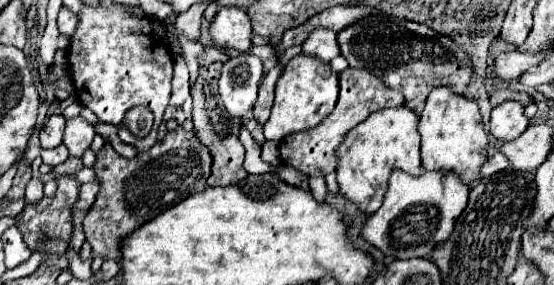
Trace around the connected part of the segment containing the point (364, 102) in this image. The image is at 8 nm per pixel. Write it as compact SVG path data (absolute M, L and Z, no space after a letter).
M347 68L339 74L339 78L341 78L341 92L339 92L339 100L337 100L335 110L323 122L319 122L319 126L313 126L311 130L305 130L299 134L289 134L287 138L283 138L283 142L279 142L279 152L283 148L281 160L287 166L303 172L305 176L327 176L329 172L335 172L337 170L335 150L337 150L339 142L343 142L343 138L347 136L349 130L353 130L359 122L363 122L369 114L373 114L377 110L405 104L403 94L387 88L369 70Z

